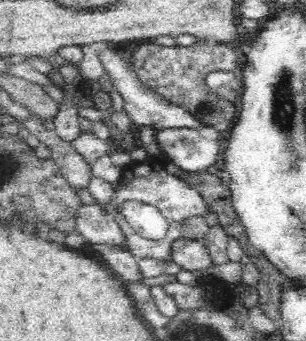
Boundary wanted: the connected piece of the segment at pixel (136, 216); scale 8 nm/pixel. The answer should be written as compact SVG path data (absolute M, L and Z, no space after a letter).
M126 202L122 206L124 218L130 225L133 235L150 240L164 238L169 228L169 222L160 210L145 202Z

